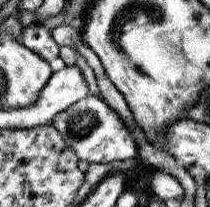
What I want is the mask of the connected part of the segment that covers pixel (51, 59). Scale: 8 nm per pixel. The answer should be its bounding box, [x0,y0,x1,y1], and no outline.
[20,23,66,72]

